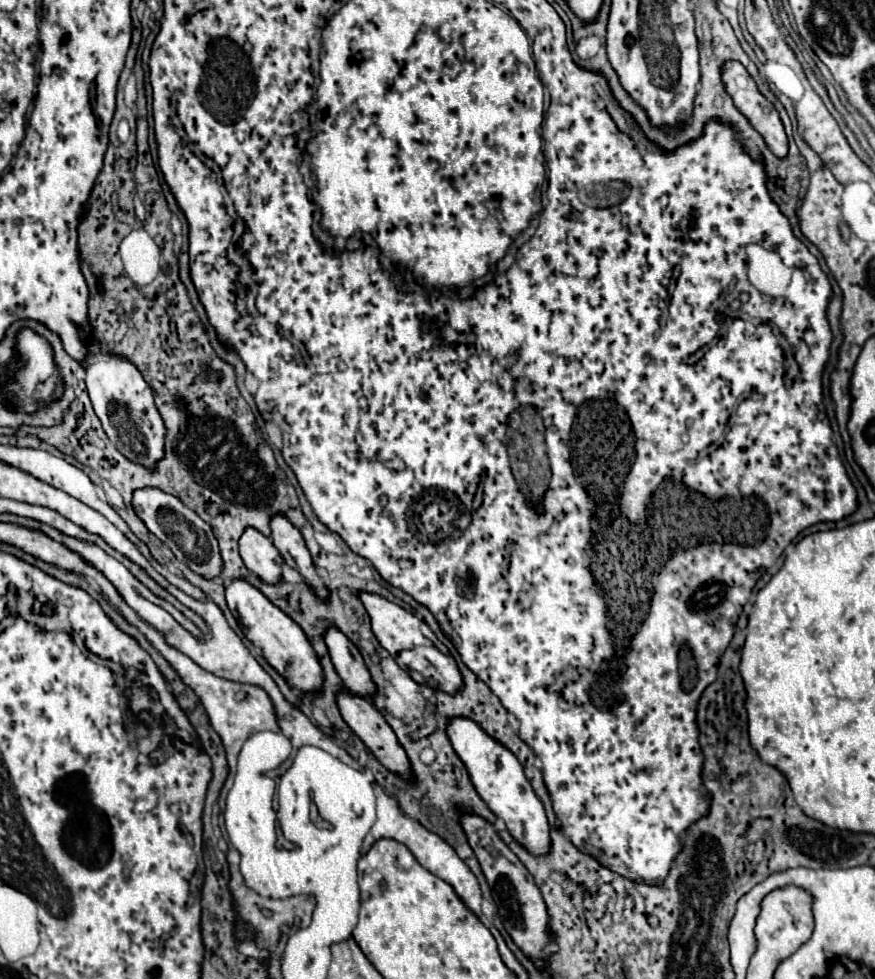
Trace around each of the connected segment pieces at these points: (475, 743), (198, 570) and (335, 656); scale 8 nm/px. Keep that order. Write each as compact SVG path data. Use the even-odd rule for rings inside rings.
M452 719L448 725L448 737L458 753L458 757L464 761L470 779L478 791L478 795L484 799L488 809L506 823L508 833L528 849L530 855L548 855L550 853L550 825L544 813L544 807L534 793L532 785L524 777L524 769L520 761L500 743L496 743L492 737L488 737L480 725L472 723L470 719Z
M146 487L146 489L134 491L132 505L134 505L134 511L138 513L138 517L146 523L146 527L166 547L170 547L170 551L176 555L176 559L186 563L196 575L202 575L204 579L218 579L220 577L224 561L222 561L220 547L218 547L212 527L208 523L204 523L204 519L200 519L192 509L184 507L184 503L180 503L180 499L176 499L174 495L168 495L160 489Z
M334 627L324 633L324 641L328 643L332 663L336 663L336 671L340 679L344 681L344 687L352 695L374 697L376 683L372 681L370 671L366 669L360 651L356 651L356 645Z

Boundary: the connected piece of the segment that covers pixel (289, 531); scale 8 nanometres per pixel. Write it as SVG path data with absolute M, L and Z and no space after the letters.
M284 517L272 519L270 527L272 527L274 547L280 551L286 565L296 569L320 599L328 599L330 591L324 585L322 577L318 575L318 571L314 567L314 561L310 557L310 551L304 543L300 531L296 527L292 527L292 523L288 523L288 519L284 519Z

